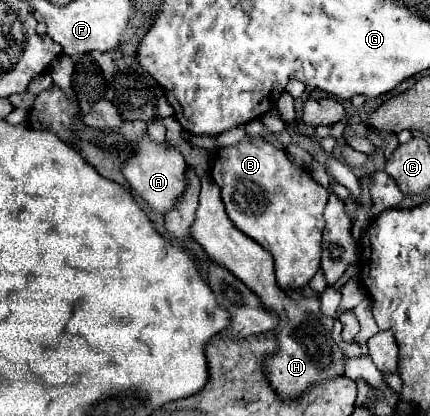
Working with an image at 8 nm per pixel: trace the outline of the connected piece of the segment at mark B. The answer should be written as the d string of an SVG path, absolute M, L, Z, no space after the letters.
M245 138L237 146L221 148L211 166L211 178L221 188L231 222L271 252L277 284L283 290L307 286L319 270L321 234L325 228L323 208L329 190L317 184L307 168L291 164L283 150L271 146L263 138Z

